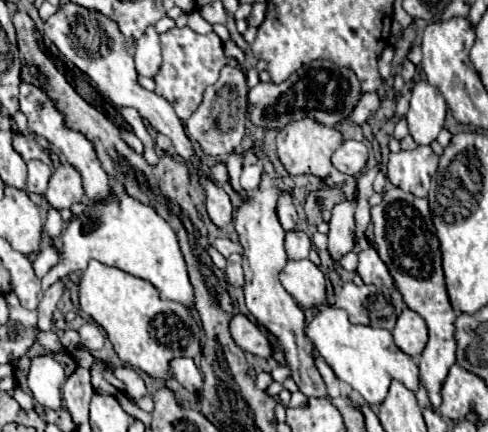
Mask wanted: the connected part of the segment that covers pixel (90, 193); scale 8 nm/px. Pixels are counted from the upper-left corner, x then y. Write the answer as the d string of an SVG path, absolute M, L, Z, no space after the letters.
M21 83L21 95L19 95L19 105L21 105L21 111L25 113L27 121L29 121L29 129L41 137L45 137L53 149L57 153L63 153L63 159L67 163L71 163L73 167L77 167L77 171L81 173L83 177L83 189L85 189L85 195L89 201L99 201L103 199L107 193L109 193L109 185L107 185L107 173L103 171L99 159L97 159L97 153L95 153L95 147L93 143L79 131L71 129L65 125L65 115L57 109L57 105L53 103L53 99L39 87L35 85L29 85L29 83Z

